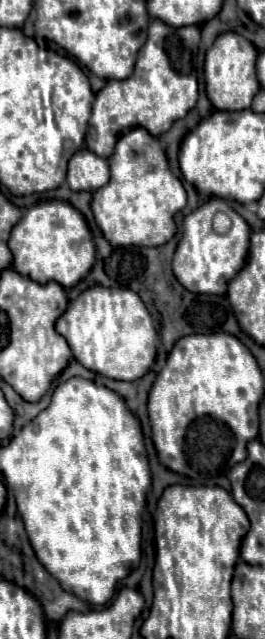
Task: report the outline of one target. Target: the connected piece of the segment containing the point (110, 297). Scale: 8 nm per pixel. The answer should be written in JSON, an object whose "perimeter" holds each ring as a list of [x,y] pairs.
{"perimeter":[[[101,285],[89,287],[69,303],[67,311],[57,319],[55,329],[67,339],[73,357],[83,367],[103,377],[135,381],[155,363],[158,331],[141,297],[129,289],[109,289]]]}

